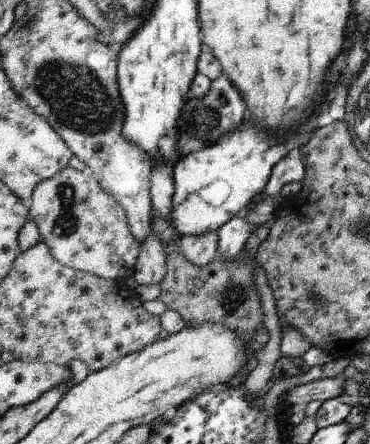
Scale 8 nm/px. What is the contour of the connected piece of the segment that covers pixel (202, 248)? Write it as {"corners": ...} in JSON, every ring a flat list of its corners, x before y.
{"corners":[[204,232,198,236,181,236,178,249,196,266,206,266,218,256,219,236,217,232]]}

